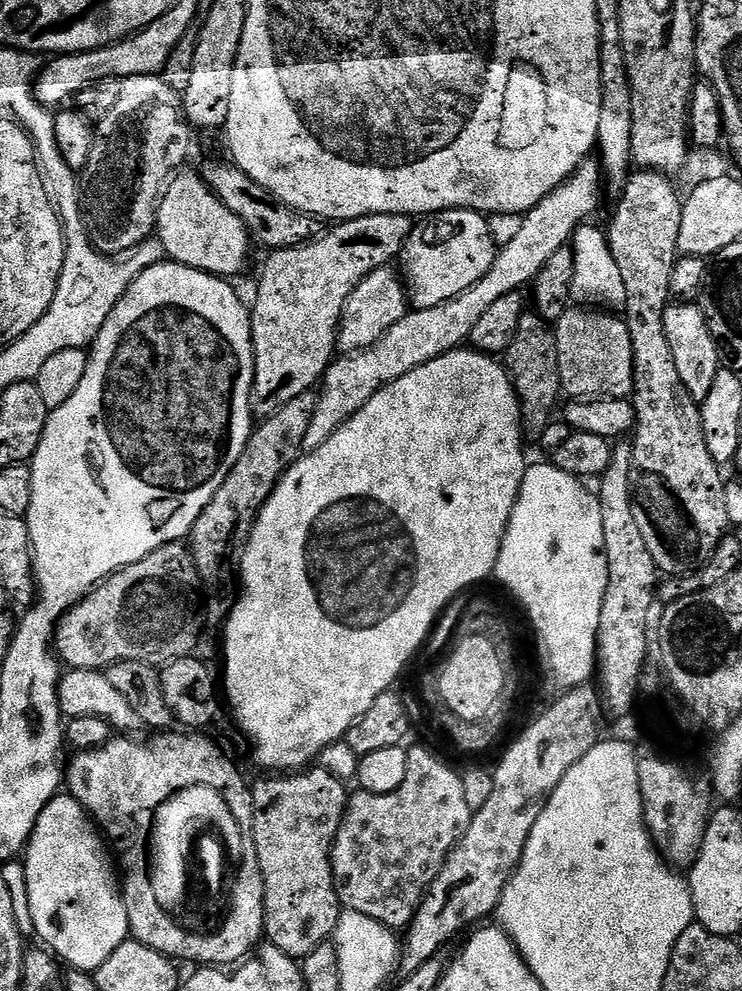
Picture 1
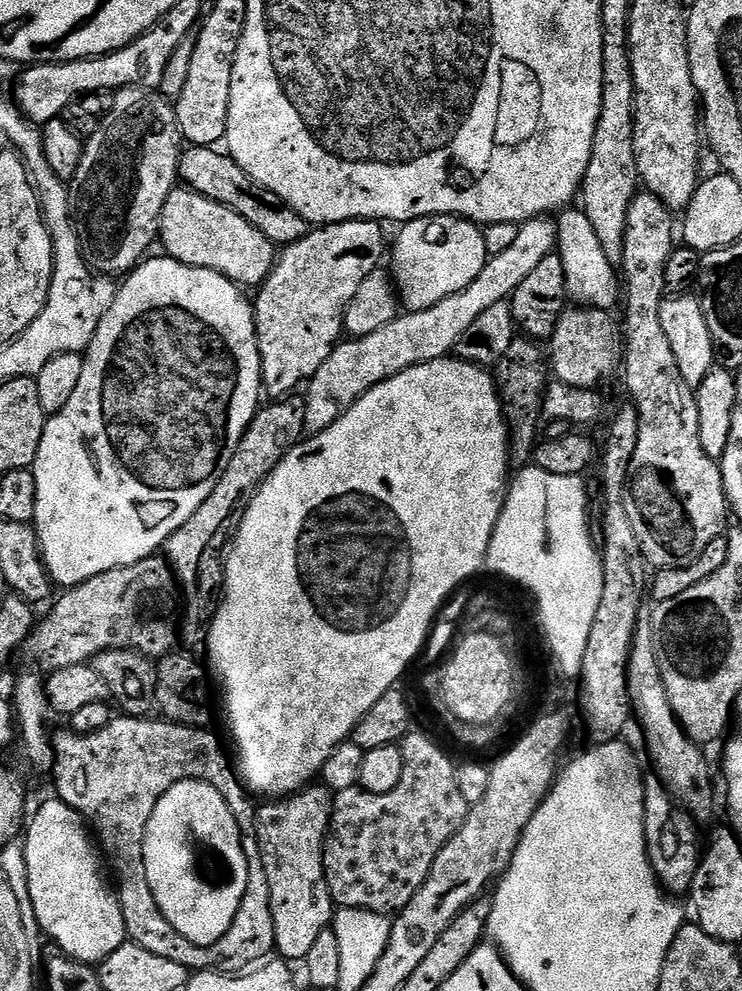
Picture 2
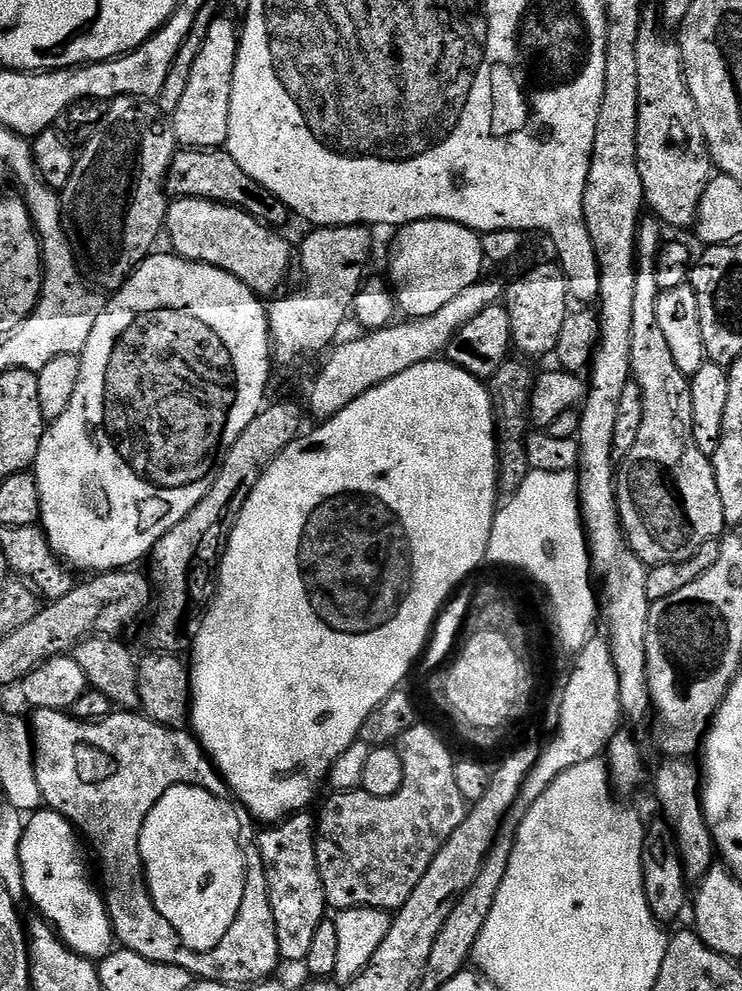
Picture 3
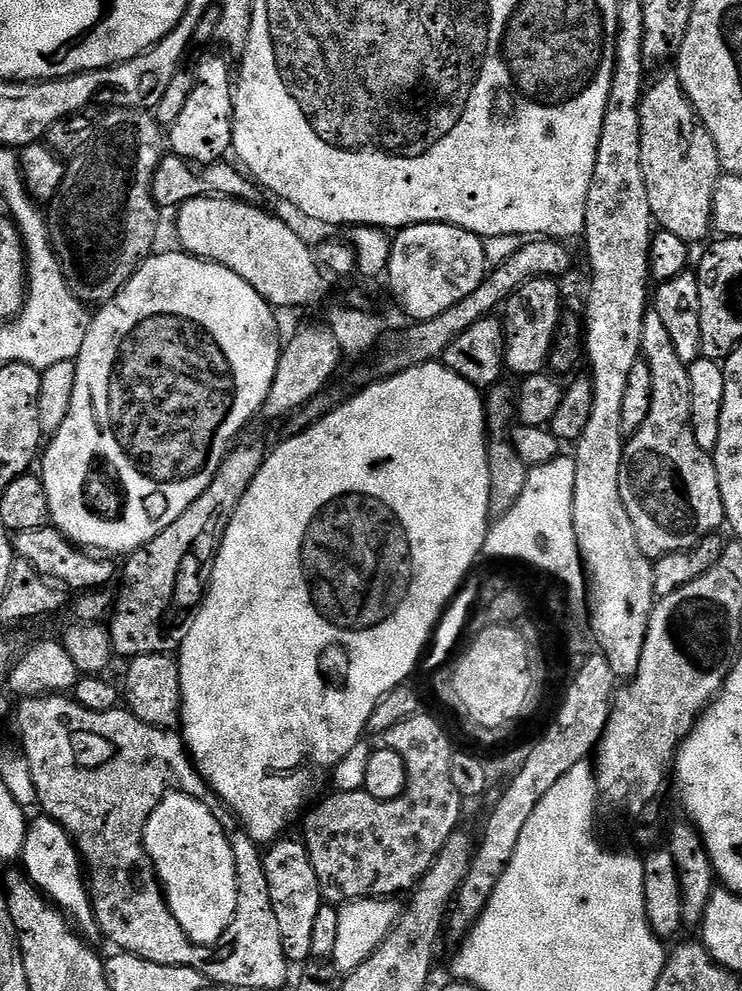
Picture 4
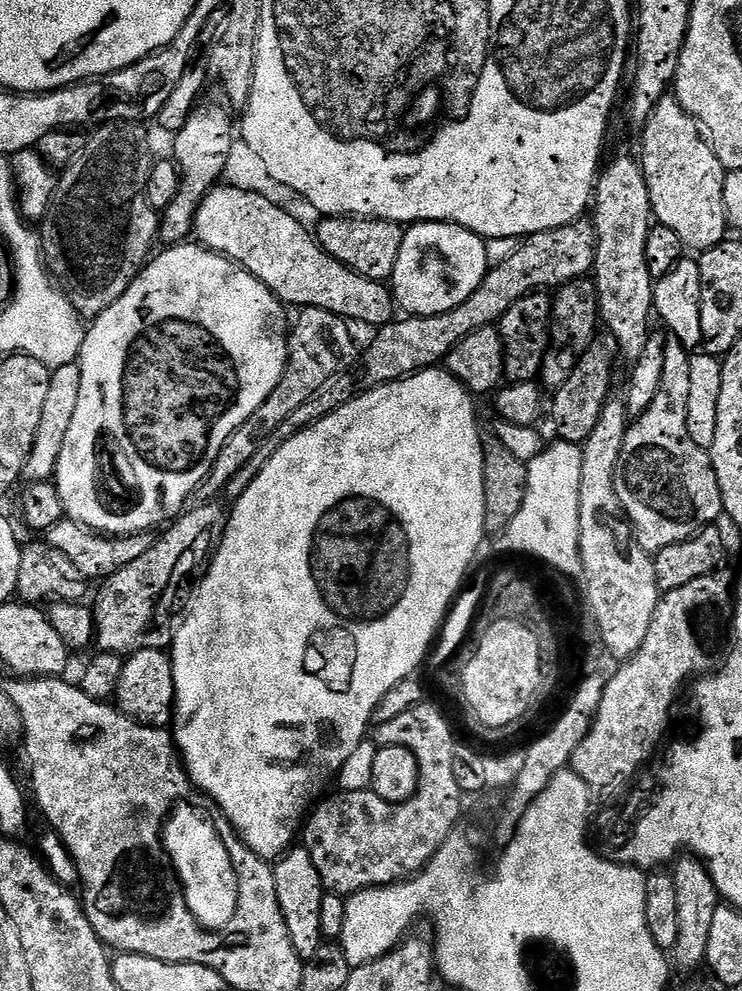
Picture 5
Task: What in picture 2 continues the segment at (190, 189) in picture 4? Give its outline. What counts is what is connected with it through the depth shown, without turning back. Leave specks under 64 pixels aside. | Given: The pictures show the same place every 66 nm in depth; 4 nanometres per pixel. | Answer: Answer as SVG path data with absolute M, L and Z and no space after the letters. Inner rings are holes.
M188 146L180 154L179 183L185 188L190 188L200 196L210 198L246 218L254 230L258 230L272 244L287 246L296 244L310 231L307 220L301 218L293 208L289 208L287 202L278 198L270 190L266 190L238 166L233 156L225 154L212 146Z

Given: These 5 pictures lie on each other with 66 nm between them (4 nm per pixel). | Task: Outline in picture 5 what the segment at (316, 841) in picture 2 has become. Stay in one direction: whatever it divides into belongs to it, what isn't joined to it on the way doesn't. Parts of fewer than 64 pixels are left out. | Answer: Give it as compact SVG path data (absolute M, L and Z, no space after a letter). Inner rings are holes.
M293 846L275 861L272 873L274 874L274 890L278 890L278 906L282 908L282 918L286 922L286 930L290 932L290 942L294 944L294 950L300 959L308 961L318 954L322 943L320 935L320 923L318 914L322 911L322 898L325 890L322 886L322 878L318 878L318 869L314 867L314 858L310 858L308 851L302 846Z

